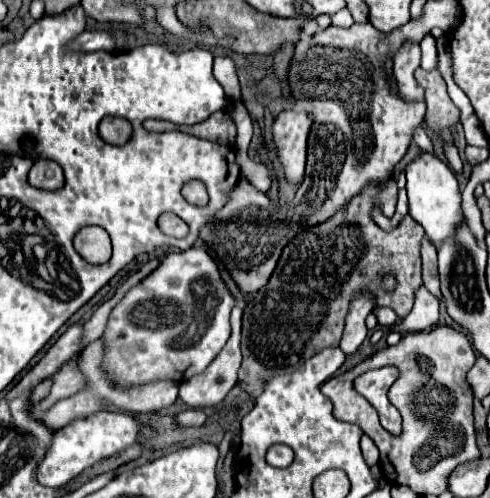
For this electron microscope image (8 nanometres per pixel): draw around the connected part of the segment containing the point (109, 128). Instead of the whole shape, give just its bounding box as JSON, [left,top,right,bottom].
[99,116,131,144]

